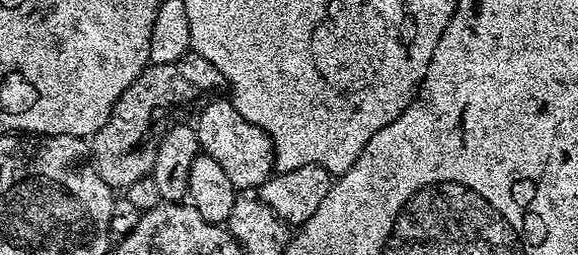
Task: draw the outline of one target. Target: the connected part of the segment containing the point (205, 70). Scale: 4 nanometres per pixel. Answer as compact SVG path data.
M188 53L177 61L169 61L169 65L151 63L139 74L137 81L133 81L133 85L129 85L129 89L125 89L125 93L121 93L117 105L113 105L113 113L109 113L109 121L105 121L105 125L101 125L99 132L90 140L89 159L95 172L101 177L101 181L105 181L112 189L125 189L129 185L133 185L133 181L148 178L154 172L155 150L159 148L161 134L159 119L165 118L167 111L173 110L182 99L200 98L199 100L202 100L215 93L210 93L210 91L215 91L218 87L222 88L223 86L223 75L217 69L217 65L205 61L205 57L194 53Z

